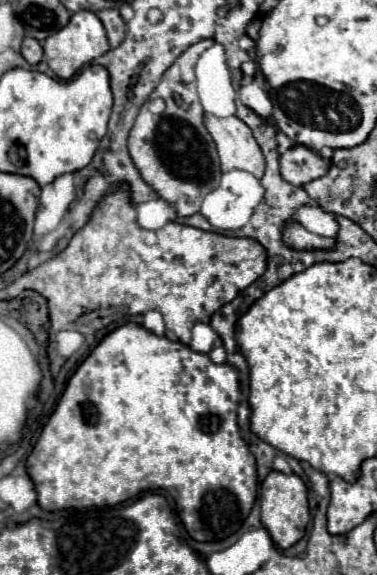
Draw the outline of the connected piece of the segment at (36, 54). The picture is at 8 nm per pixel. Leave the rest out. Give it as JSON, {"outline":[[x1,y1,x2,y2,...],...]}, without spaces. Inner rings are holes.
{"outline":[[26,37,24,43,22,43,22,55,30,65,38,65,42,61,42,45,40,45,40,41,36,41,32,37]]}

